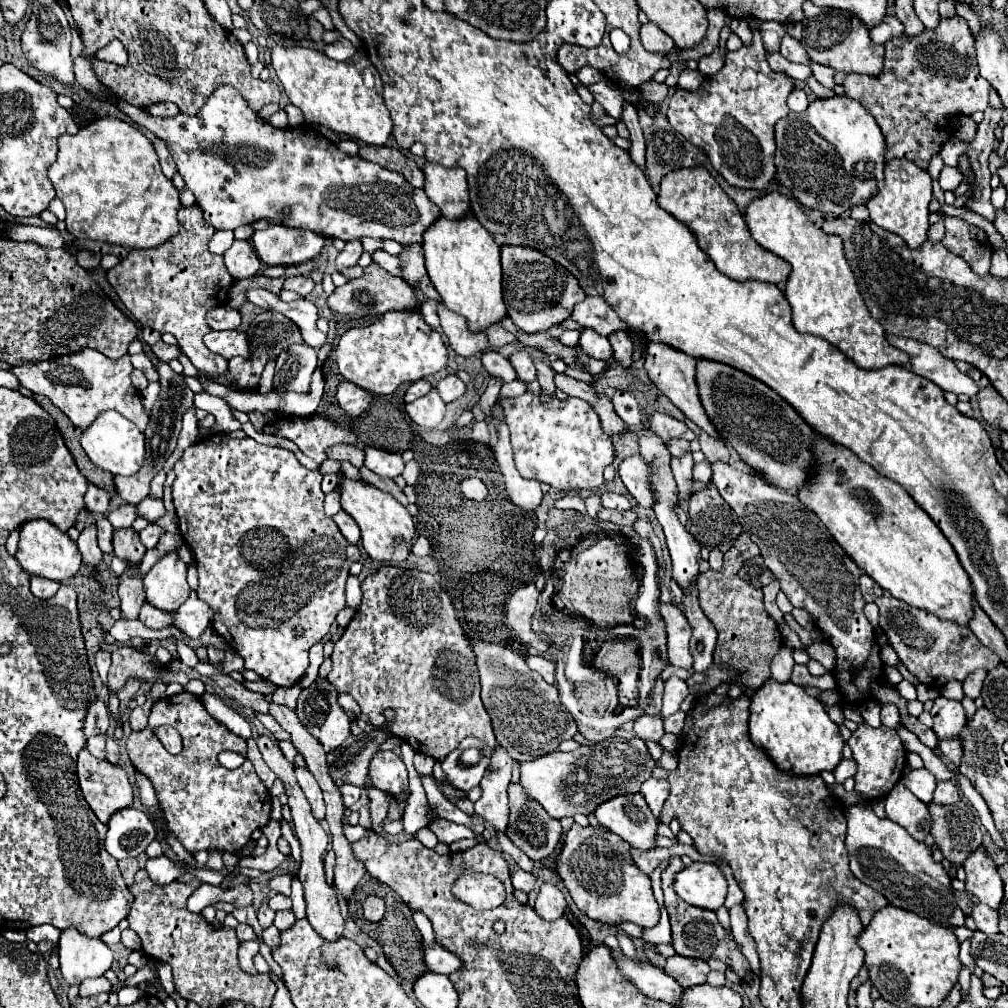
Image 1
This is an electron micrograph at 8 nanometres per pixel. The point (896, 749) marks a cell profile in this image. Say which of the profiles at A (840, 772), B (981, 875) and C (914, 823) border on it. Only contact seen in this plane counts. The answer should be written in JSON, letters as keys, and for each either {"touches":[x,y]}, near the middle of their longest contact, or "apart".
{"A":{"touches":[856,768]},"B":"apart","C":{"touches":[892,788]}}

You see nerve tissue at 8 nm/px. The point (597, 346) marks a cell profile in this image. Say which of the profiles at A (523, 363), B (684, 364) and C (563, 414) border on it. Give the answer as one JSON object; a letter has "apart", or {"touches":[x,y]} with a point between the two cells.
{"A":"apart","B":"apart","C":"apart"}

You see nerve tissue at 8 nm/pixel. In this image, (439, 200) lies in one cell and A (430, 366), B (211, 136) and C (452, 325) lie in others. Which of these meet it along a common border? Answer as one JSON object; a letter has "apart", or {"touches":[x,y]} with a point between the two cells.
{"A":"apart","B":{"touches":[431,201]},"C":"apart"}

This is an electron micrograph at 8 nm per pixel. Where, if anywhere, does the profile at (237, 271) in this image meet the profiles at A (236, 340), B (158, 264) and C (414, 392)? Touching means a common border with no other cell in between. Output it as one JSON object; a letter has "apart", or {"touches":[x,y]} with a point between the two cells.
{"A":"apart","B":{"touches":[227,269]},"C":"apart"}

